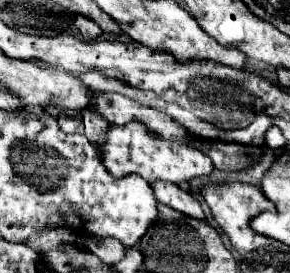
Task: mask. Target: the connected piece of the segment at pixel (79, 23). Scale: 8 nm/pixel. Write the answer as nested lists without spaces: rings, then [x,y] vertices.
[[[77,16],[75,26],[77,26],[79,34],[81,34],[81,40],[87,40],[87,42],[91,42],[91,38],[97,38],[101,34],[101,28],[93,20],[89,20],[85,16]]]

